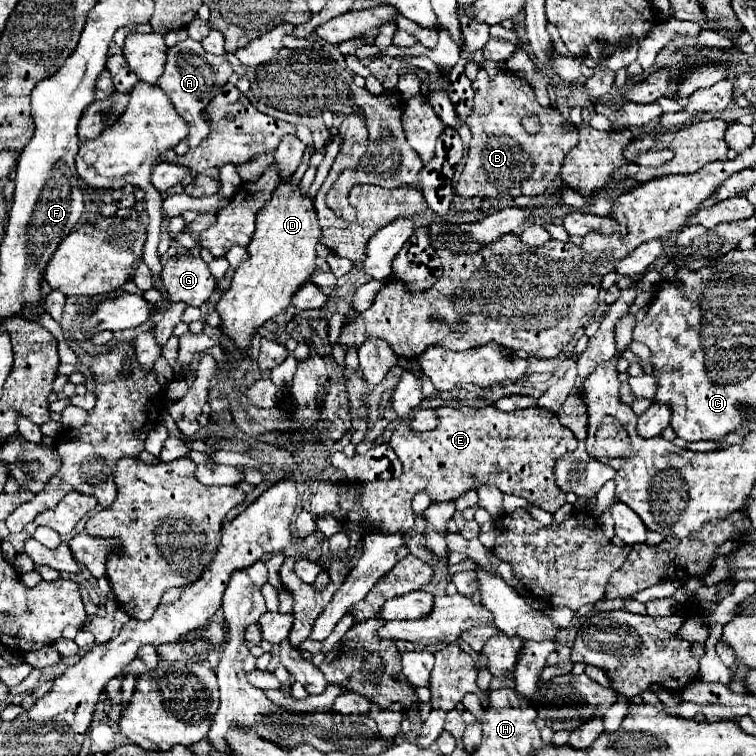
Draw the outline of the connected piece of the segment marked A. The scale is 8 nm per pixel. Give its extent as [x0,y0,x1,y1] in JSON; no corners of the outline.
[159,39,233,149]

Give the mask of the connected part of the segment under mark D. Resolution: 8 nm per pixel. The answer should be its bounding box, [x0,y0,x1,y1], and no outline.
[215,181,321,349]

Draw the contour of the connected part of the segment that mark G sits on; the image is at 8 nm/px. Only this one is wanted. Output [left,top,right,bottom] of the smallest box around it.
[161,255,215,307]

